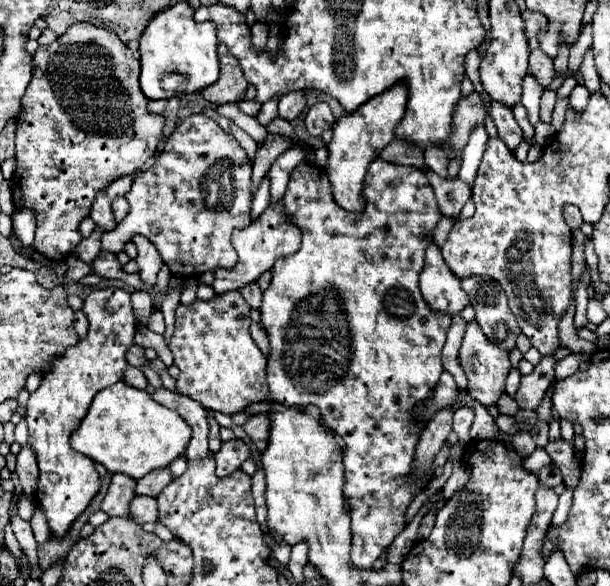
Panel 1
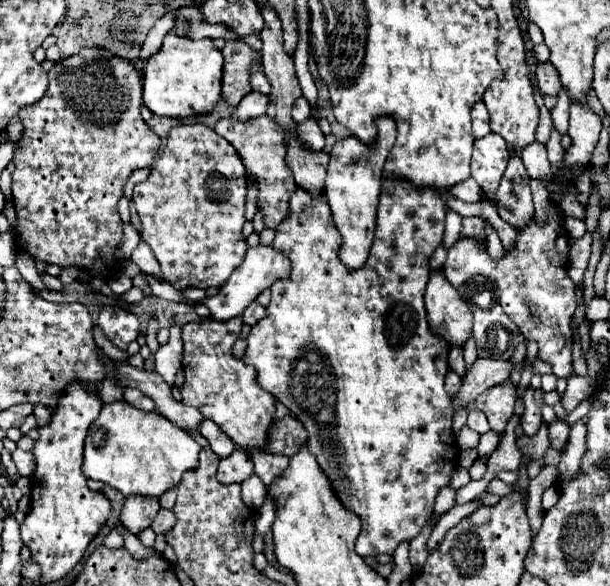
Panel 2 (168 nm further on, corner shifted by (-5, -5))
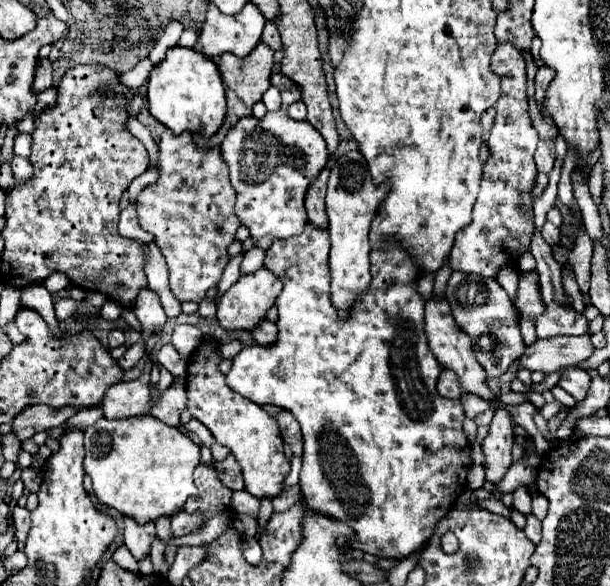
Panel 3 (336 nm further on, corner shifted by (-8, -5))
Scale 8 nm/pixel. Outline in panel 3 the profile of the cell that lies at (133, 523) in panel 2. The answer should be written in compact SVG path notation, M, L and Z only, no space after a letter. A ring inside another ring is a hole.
M124 517L124 545L134 555L136 561L142 561L150 555L152 541L156 539L154 525L138 525L136 521L130 521L130 517Z

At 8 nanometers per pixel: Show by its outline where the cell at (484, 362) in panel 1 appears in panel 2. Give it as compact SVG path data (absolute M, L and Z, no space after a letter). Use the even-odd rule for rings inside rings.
M505 381L501 385L493 385L487 391L483 391L477 397L475 407L487 415L493 431L503 433L509 417L513 415L515 399L517 399L517 387L511 381Z

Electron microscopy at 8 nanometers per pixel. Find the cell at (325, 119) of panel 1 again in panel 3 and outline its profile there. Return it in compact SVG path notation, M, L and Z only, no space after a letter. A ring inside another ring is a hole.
M282 109L266 113L262 119L244 117L228 131L220 153L236 191L234 213L248 227L254 247L266 251L274 239L286 239L304 231L308 221L304 209L306 191L328 161L326 141L308 121L290 121Z

